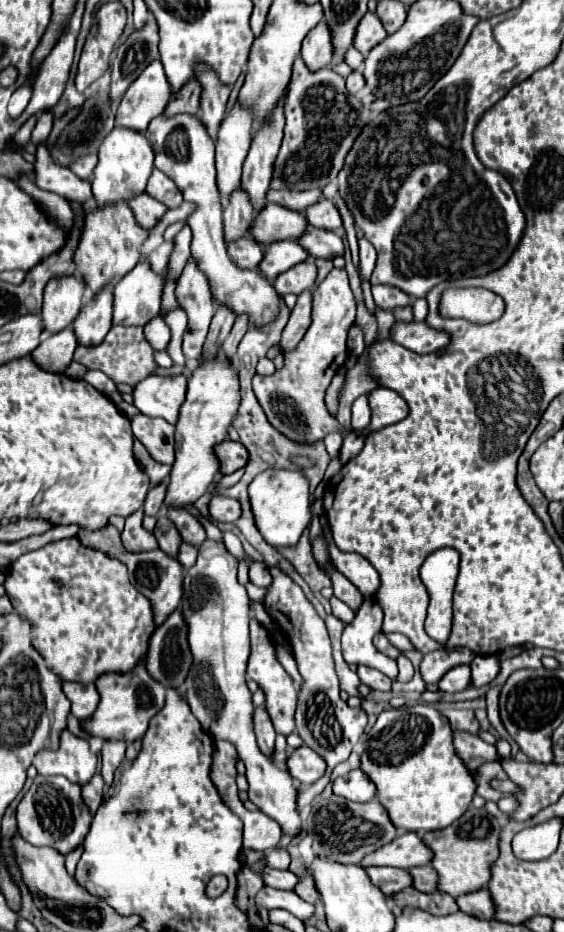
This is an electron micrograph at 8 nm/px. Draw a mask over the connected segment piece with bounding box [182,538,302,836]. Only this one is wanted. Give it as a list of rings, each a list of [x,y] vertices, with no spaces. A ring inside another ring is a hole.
[[[210,538],[200,544],[198,562],[190,570],[186,570],[182,606],[184,618],[190,626],[188,642],[194,656],[192,674],[188,674],[186,682],[186,700],[206,734],[210,734],[214,740],[226,740],[236,748],[238,758],[242,758],[242,762],[246,764],[248,798],[262,812],[272,816],[282,826],[284,834],[296,836],[302,828],[302,822],[296,812],[298,792],[294,788],[294,780],[288,770],[278,768],[260,752],[254,736],[252,692],[248,690],[244,678],[250,654],[250,598],[246,594],[246,588],[238,582],[236,570],[238,560],[228,552],[224,542],[214,542]]]

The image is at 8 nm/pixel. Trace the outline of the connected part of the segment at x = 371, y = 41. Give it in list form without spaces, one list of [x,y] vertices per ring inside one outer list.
[[[368,12],[368,14],[362,18],[360,26],[358,26],[358,34],[356,34],[354,48],[360,50],[360,52],[366,56],[366,54],[368,54],[378,42],[382,42],[386,36],[388,36],[388,34],[386,34],[384,26],[380,26],[380,20],[376,18],[376,14]]]

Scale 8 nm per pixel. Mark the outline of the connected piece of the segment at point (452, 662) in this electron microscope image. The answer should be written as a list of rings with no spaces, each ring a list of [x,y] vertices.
[[[456,648],[456,650],[436,650],[424,656],[420,670],[422,670],[422,678],[428,684],[436,684],[444,672],[448,672],[454,666],[460,664],[469,665],[474,660],[474,652],[468,648]]]

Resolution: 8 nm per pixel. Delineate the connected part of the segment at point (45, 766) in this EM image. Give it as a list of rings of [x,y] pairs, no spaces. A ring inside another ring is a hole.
[[[62,730],[58,748],[40,750],[32,764],[44,776],[60,774],[84,786],[96,770],[96,754],[90,750],[88,740],[74,736],[70,730]]]

